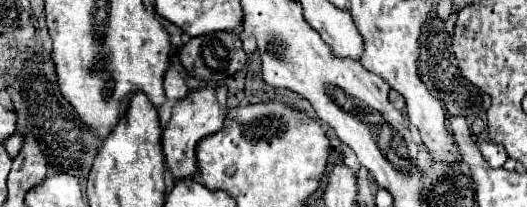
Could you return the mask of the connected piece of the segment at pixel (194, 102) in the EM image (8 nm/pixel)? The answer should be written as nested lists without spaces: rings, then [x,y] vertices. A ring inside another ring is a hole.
[[[216,85],[216,87],[206,87],[200,91],[194,91],[186,95],[186,99],[176,101],[172,109],[172,119],[168,127],[162,131],[162,151],[166,157],[166,167],[172,173],[172,179],[194,179],[198,165],[196,165],[196,145],[214,133],[222,129],[222,123],[226,119],[228,107],[226,107],[226,87]]]

